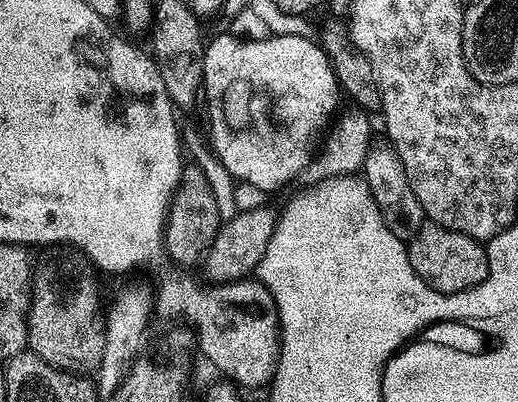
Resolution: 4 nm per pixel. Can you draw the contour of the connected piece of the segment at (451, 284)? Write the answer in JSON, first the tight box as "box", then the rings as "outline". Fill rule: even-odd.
{"box":[405,222,489,295],"outline":[[[424,222],[423,228],[409,240],[405,250],[417,277],[441,295],[456,295],[487,280],[489,261],[486,246],[480,240],[438,227],[436,223]]]}

